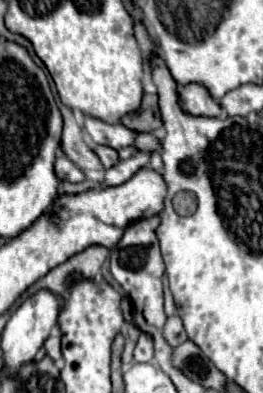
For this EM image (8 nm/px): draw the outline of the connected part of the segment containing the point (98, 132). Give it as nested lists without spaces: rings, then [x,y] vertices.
[[[84,116],[84,128],[96,144],[104,144],[114,150],[132,146],[132,142],[136,138],[134,130],[128,130],[122,124],[108,124],[108,122],[102,122],[92,116]]]

